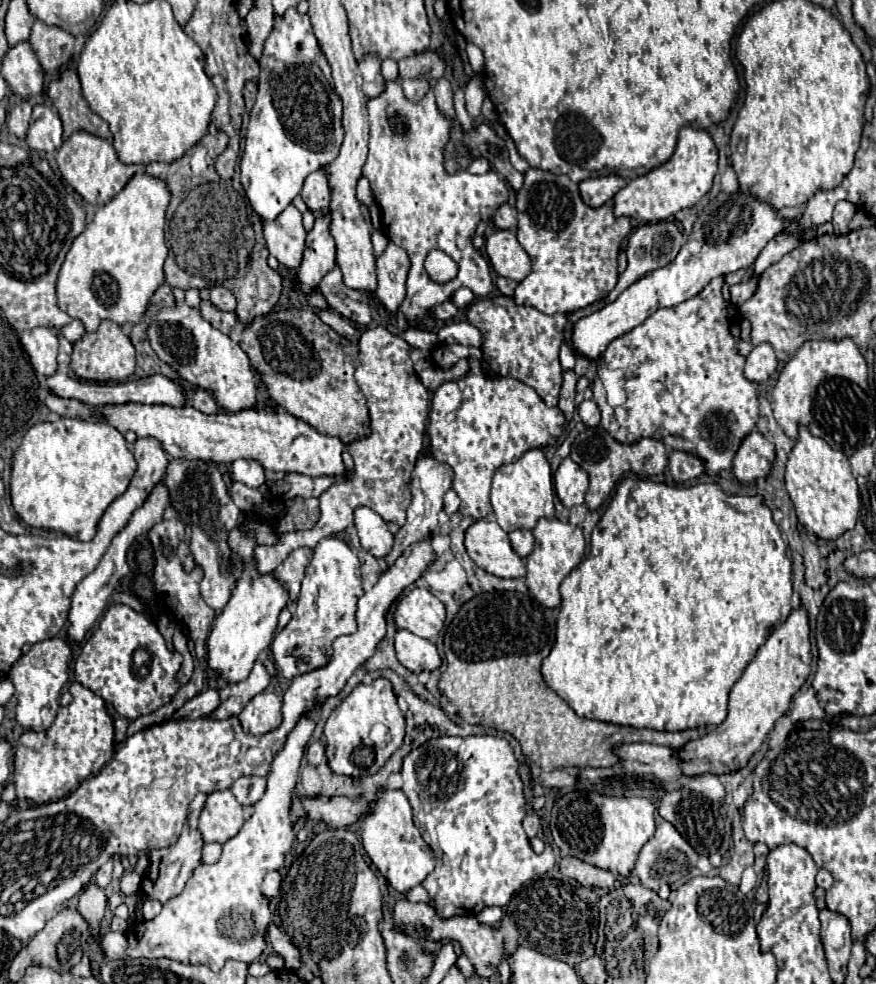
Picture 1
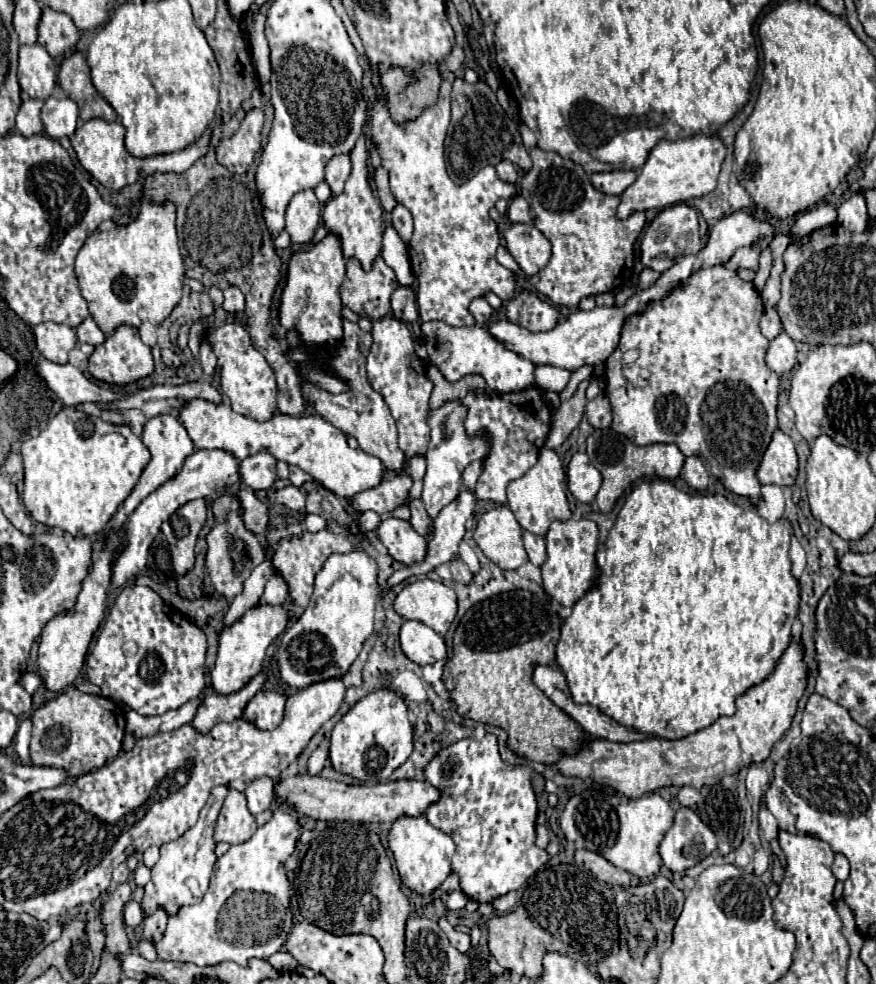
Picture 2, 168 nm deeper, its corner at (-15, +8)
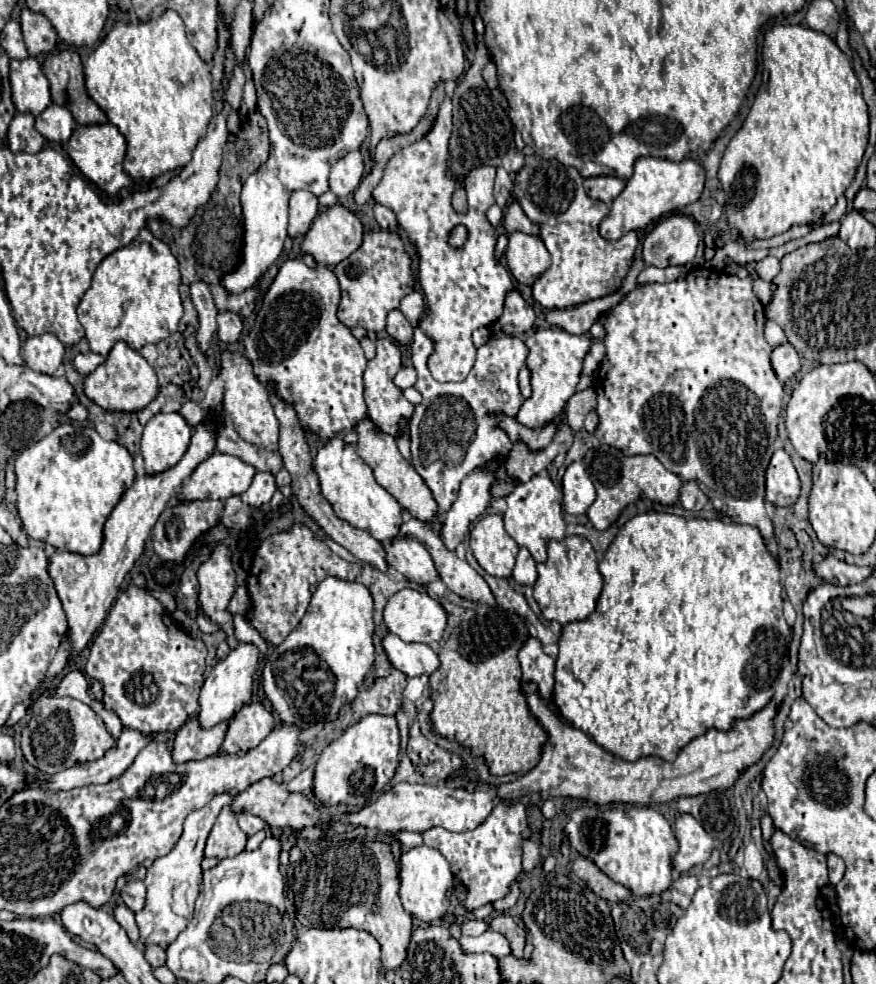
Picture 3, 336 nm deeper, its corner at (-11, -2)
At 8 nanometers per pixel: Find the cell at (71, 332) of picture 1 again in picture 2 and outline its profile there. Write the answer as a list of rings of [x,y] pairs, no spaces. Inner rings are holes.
[[[92,317],[84,319],[78,327],[76,327],[76,335],[80,343],[90,343],[90,345],[102,345],[104,343],[104,333],[98,329],[98,325],[94,323]]]

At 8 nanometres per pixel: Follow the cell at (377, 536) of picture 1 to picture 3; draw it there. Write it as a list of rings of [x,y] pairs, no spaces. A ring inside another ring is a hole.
[[[396,537],[386,543],[386,561],[412,583],[428,585],[438,579],[438,571],[430,553],[416,539]]]

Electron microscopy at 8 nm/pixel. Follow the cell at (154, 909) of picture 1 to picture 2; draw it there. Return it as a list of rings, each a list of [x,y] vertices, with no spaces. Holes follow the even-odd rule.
[[[160,907],[154,915],[146,917],[144,919],[144,925],[142,925],[142,933],[144,933],[144,939],[150,941],[150,943],[158,943],[160,937],[164,935],[164,929],[166,929],[166,911]]]

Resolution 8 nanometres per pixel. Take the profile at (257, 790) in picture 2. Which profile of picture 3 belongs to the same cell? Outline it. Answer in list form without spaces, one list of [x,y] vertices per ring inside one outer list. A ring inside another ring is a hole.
[[[240,811],[238,813],[238,825],[246,835],[254,835],[256,831],[260,831],[264,827],[264,821],[248,811]]]

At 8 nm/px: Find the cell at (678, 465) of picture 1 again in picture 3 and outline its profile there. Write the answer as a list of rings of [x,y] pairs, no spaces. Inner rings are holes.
[[[686,481],[680,489],[680,503],[688,511],[700,511],[708,503],[708,497],[696,481]]]

